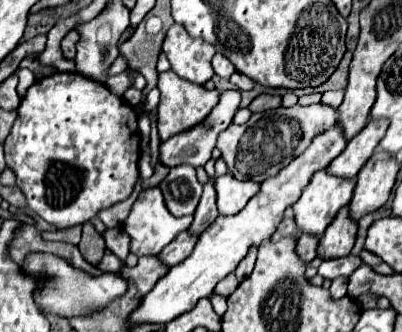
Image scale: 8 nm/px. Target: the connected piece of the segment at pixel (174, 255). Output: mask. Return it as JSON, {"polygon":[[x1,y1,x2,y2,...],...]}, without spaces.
{"polygon":[[183,231,183,233,179,233,179,235,159,253,159,257,163,259,163,263,167,263,169,267,173,267,173,265,181,263,181,261,189,255,189,251,193,251,195,243,197,243,197,235,193,235,191,231]]}

